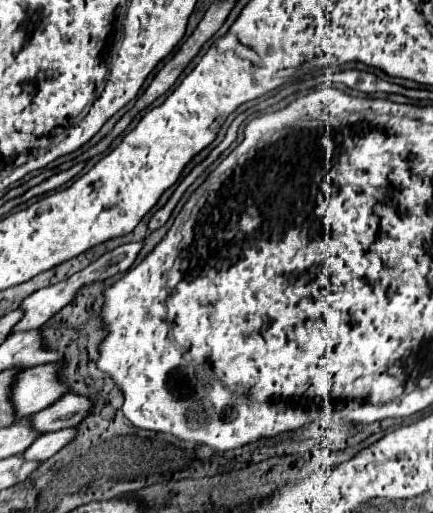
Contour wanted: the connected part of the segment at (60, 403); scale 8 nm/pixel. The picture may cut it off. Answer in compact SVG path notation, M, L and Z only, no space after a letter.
M65 394L53 406L41 410L33 416L33 426L41 432L53 432L61 428L73 428L81 418L87 418L93 410L93 402L89 398L81 398L79 394Z

